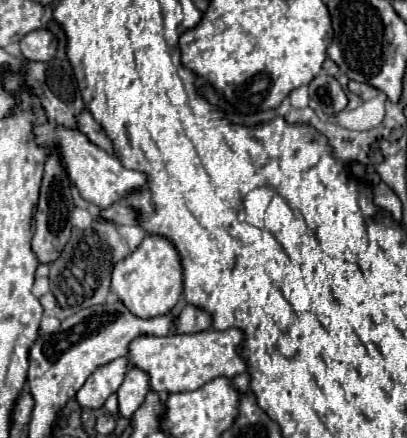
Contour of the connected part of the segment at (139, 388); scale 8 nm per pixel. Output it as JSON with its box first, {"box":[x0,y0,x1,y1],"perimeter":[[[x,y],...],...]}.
{"box":[118,366,150,418],"perimeter":[[[130,366],[122,386],[118,388],[120,414],[124,418],[130,418],[134,414],[134,410],[140,406],[140,402],[144,402],[144,396],[148,394],[148,390],[150,390],[148,374],[138,366]]]}

